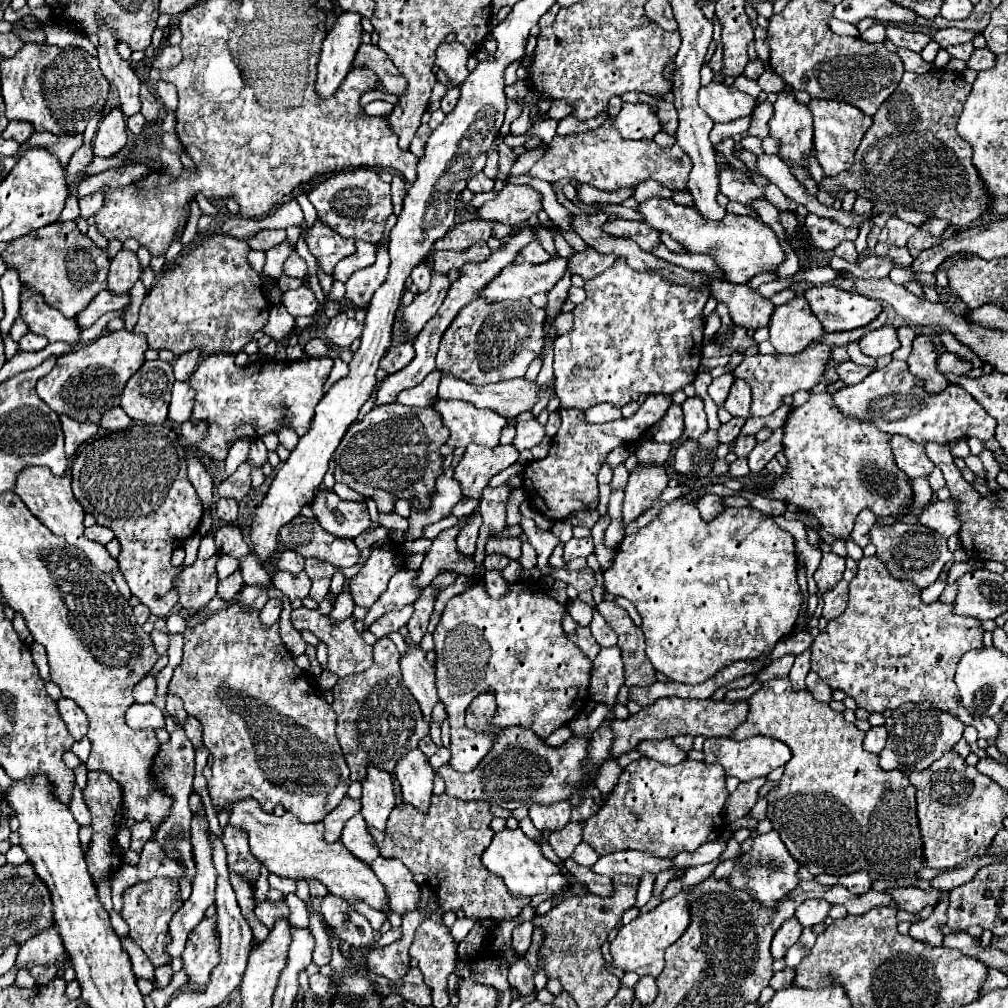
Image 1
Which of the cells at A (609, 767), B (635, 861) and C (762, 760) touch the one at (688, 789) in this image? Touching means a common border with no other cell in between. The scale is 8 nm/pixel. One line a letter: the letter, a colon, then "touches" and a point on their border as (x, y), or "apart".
A: touches (610, 791)
B: touches (639, 851)
C: touches (717, 763)

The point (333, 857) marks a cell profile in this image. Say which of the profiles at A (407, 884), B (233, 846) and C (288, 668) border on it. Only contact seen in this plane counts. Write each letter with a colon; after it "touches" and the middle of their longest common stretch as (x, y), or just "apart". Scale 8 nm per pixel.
A: touches (381, 883)
B: touches (248, 842)
C: touches (251, 797)

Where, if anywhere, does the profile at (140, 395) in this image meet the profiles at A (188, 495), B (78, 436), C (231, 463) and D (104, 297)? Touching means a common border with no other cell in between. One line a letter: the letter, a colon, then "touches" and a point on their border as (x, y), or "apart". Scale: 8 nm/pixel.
A: touches (150, 423)
B: apart
C: apart
D: apart

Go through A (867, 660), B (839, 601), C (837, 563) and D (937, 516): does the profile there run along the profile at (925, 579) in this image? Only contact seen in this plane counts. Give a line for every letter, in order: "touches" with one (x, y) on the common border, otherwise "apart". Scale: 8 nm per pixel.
A: touches (896, 577)
B: apart
C: apart
D: touches (933, 529)

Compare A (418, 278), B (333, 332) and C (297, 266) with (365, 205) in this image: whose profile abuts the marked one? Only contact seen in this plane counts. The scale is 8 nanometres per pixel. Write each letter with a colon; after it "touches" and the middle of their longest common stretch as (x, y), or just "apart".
A: apart
B: apart
C: apart

